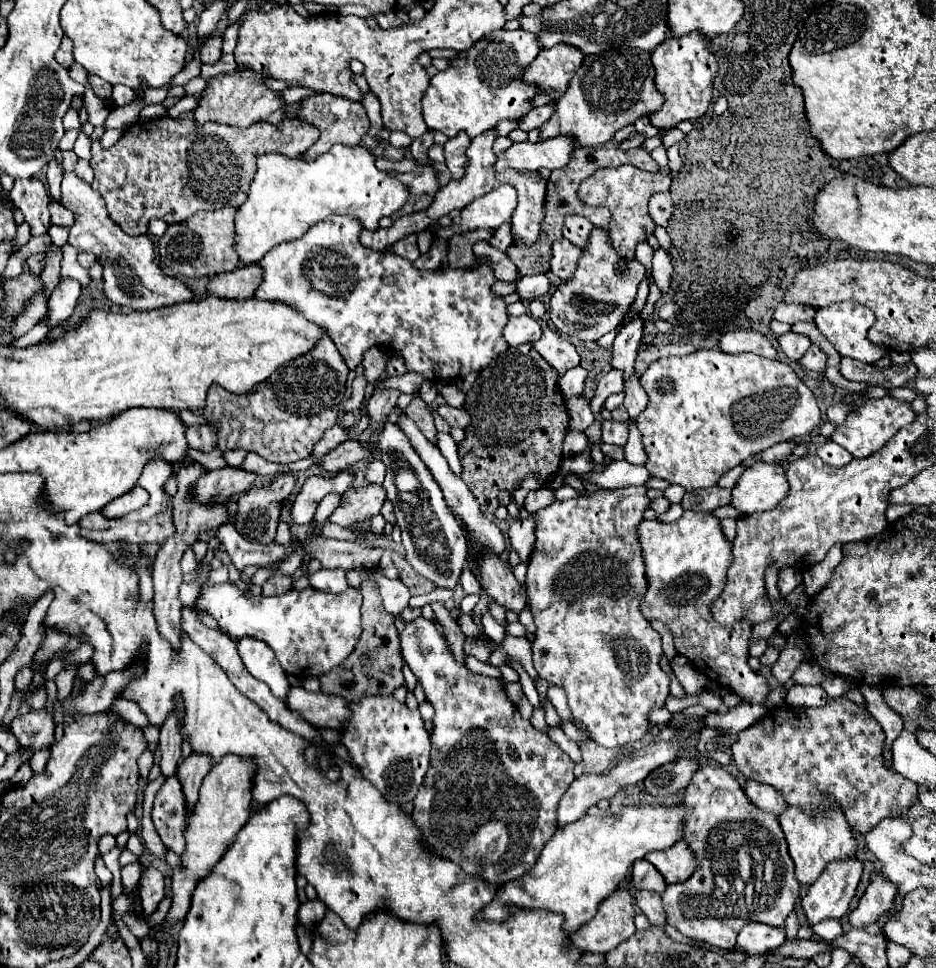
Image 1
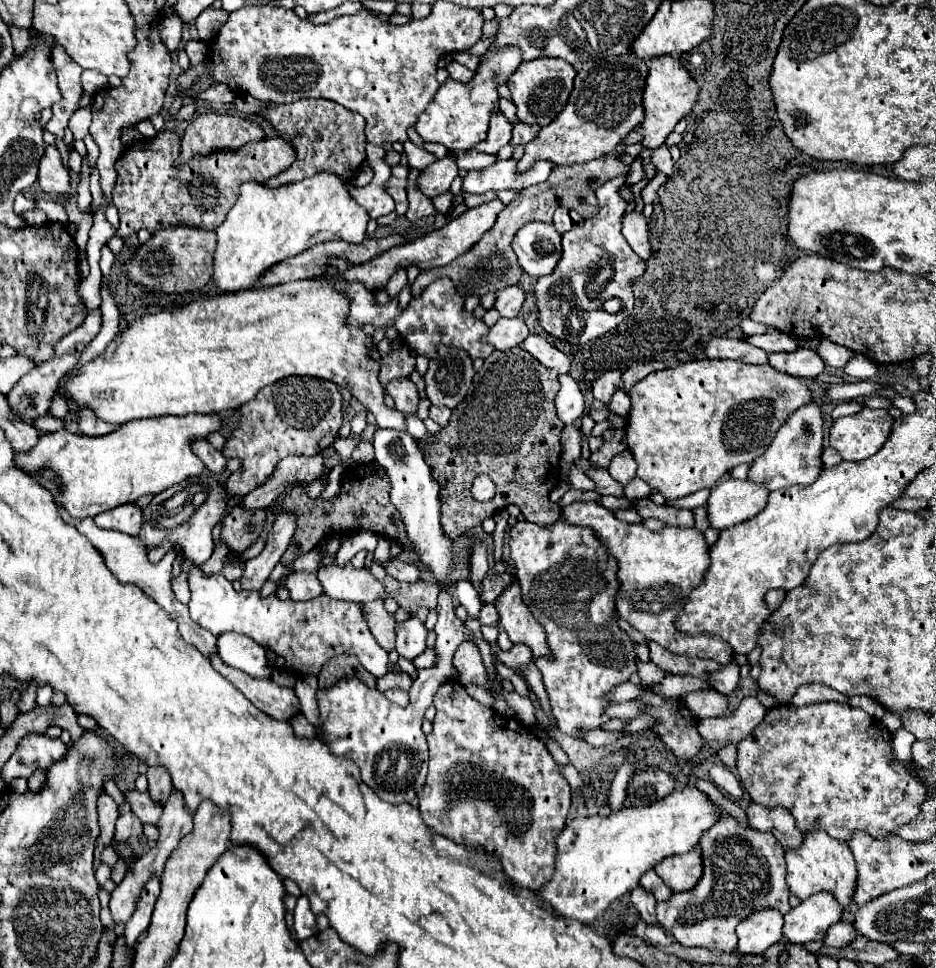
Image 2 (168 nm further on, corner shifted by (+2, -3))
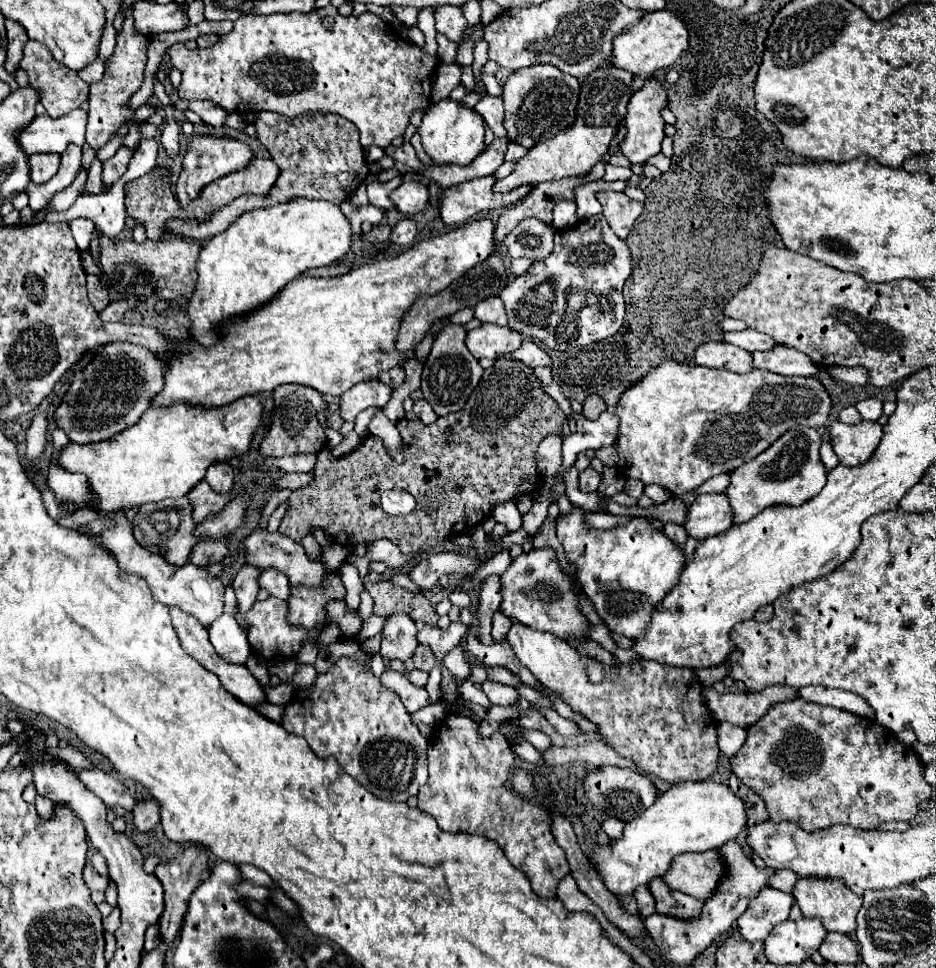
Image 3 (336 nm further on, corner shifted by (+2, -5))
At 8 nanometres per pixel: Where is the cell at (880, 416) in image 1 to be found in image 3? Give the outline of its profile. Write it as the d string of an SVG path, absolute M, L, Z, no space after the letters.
M840 420L830 424L830 444L840 458L842 466L864 464L876 450L882 438L882 426L878 422L844 424Z

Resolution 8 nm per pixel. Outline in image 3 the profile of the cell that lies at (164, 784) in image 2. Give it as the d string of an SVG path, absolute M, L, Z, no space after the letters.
M148 798L144 800L144 804L136 804L132 810L132 818L134 826L142 832L154 828L160 822L160 808L156 808L156 800Z

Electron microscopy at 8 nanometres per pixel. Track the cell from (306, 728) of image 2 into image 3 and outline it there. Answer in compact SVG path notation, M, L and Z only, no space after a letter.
M268 702L258 704L254 710L258 710L262 716L270 718L272 722L278 722L278 720L280 720L280 712L284 712L284 708L280 708L280 706L276 706L276 704L268 704Z

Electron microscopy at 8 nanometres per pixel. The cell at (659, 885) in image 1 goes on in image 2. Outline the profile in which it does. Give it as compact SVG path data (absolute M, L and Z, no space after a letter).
M648 870L648 872L642 874L640 886L646 888L648 892L652 892L658 902L664 902L664 900L668 900L672 896L672 890L668 890L668 886L664 886L664 882L660 880L660 876L654 870Z

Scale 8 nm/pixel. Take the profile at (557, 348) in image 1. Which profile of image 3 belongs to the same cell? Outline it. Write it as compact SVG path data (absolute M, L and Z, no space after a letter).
M524 340L522 346L514 352L508 354L510 360L520 360L522 364L530 366L530 368L536 368L536 366L550 366L550 356L540 350L532 340Z

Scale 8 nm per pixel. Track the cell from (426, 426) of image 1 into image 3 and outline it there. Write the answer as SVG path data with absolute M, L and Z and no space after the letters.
M396 366L396 368L390 368L386 372L380 372L378 380L384 382L384 384L388 384L390 388L398 388L404 382L404 368Z

